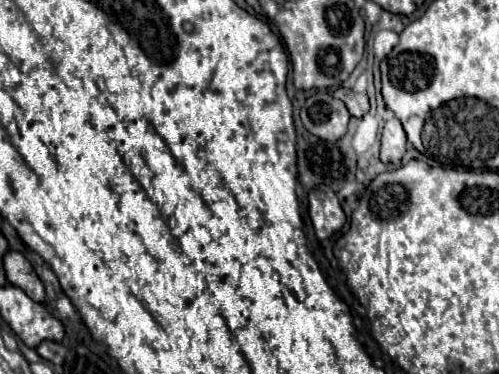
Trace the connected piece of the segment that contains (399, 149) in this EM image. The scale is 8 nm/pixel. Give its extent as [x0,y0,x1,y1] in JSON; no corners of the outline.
[380,117,406,165]

